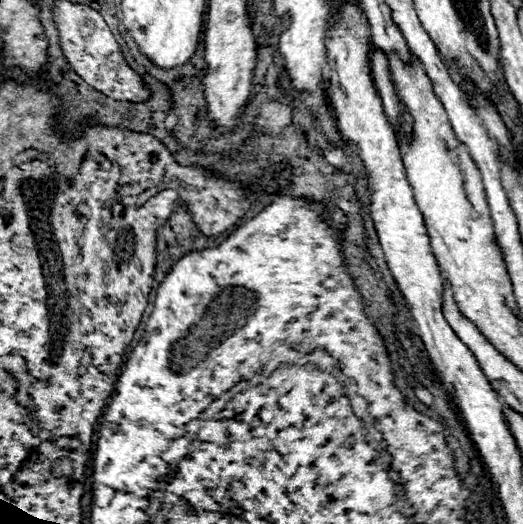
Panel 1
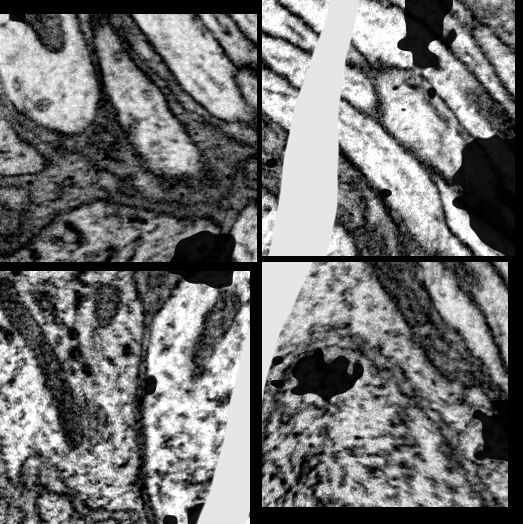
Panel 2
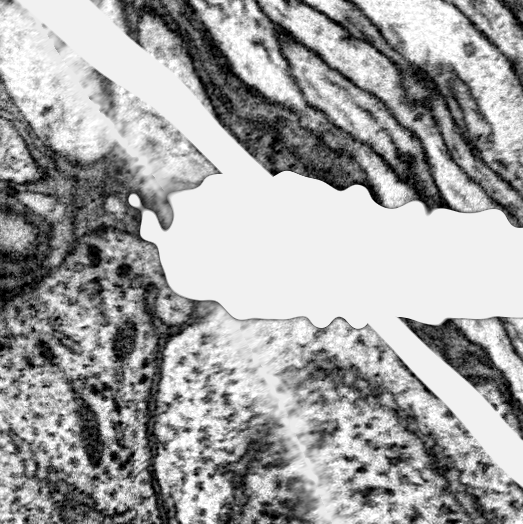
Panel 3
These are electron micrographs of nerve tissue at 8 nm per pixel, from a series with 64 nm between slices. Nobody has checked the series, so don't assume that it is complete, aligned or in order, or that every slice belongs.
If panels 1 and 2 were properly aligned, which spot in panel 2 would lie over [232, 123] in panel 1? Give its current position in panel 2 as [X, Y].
[178, 149]

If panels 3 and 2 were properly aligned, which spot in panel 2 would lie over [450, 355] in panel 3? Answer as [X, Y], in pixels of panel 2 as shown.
[443, 369]

